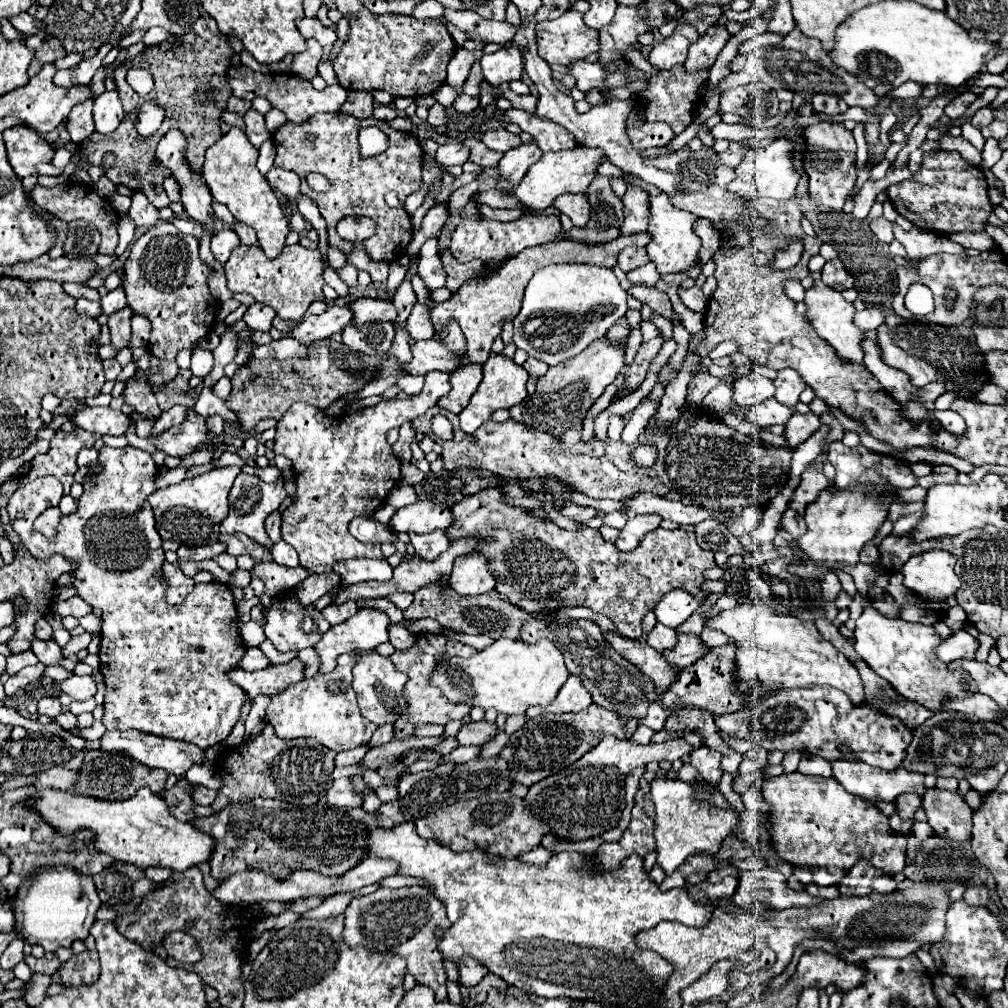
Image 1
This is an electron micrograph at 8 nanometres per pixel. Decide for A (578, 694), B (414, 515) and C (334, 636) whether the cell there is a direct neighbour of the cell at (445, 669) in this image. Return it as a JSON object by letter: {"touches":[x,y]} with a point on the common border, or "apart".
{"A":{"touches":[552,700]},"B":"apart","C":"apart"}

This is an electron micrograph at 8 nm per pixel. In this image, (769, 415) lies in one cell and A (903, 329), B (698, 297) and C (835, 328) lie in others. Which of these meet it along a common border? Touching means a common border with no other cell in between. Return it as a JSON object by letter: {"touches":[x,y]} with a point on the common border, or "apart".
{"A":"apart","B":"apart","C":"apart"}

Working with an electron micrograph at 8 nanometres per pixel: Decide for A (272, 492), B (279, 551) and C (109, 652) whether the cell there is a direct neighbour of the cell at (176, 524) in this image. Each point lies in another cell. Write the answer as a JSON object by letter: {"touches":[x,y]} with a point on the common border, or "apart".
{"A":{"touches":[228,503]},"B":"apart","C":{"touches":[154,515]}}

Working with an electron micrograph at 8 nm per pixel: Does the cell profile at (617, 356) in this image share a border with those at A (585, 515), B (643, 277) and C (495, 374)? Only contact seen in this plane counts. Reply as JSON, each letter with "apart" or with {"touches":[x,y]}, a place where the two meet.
{"A":"apart","B":"apart","C":{"touches":[519,403]}}

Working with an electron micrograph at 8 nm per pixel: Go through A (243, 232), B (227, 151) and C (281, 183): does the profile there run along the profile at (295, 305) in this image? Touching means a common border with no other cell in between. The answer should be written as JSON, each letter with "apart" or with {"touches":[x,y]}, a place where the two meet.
{"A":{"touches":[249,244]},"B":{"touches":[267,255]},"C":"apart"}

